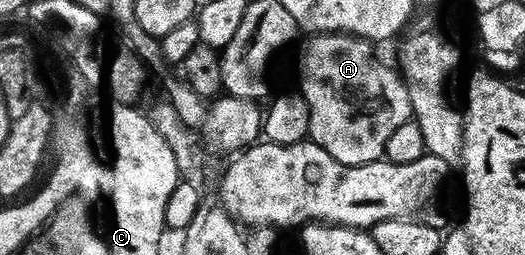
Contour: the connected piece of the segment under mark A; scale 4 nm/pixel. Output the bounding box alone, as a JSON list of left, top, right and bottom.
[299,32,412,164]

